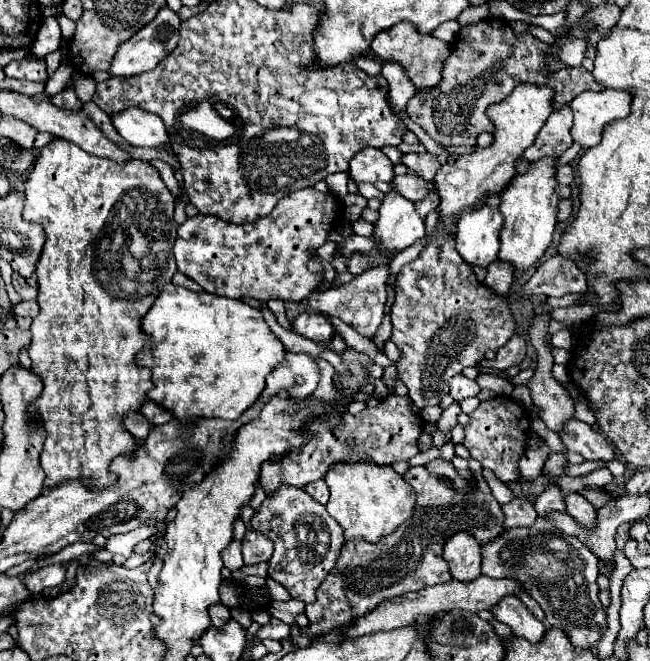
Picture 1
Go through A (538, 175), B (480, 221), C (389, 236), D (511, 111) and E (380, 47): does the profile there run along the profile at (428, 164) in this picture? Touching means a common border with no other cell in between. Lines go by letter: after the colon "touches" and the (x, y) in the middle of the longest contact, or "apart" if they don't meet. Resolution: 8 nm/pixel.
A: apart
B: apart
C: apart
D: touches (439, 171)
E: apart

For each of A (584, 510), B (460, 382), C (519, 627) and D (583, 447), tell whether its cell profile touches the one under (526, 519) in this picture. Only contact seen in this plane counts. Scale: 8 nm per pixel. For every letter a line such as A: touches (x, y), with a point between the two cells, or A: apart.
A: apart
B: apart
C: apart
D: apart

